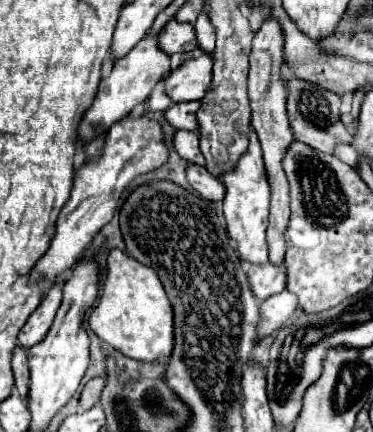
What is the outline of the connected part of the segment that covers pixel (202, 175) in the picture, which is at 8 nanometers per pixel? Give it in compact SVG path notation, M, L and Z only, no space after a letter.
M189 165L187 167L187 179L191 187L199 193L199 197L207 201L221 201L225 197L225 187L219 179L211 177L209 171L201 165Z

